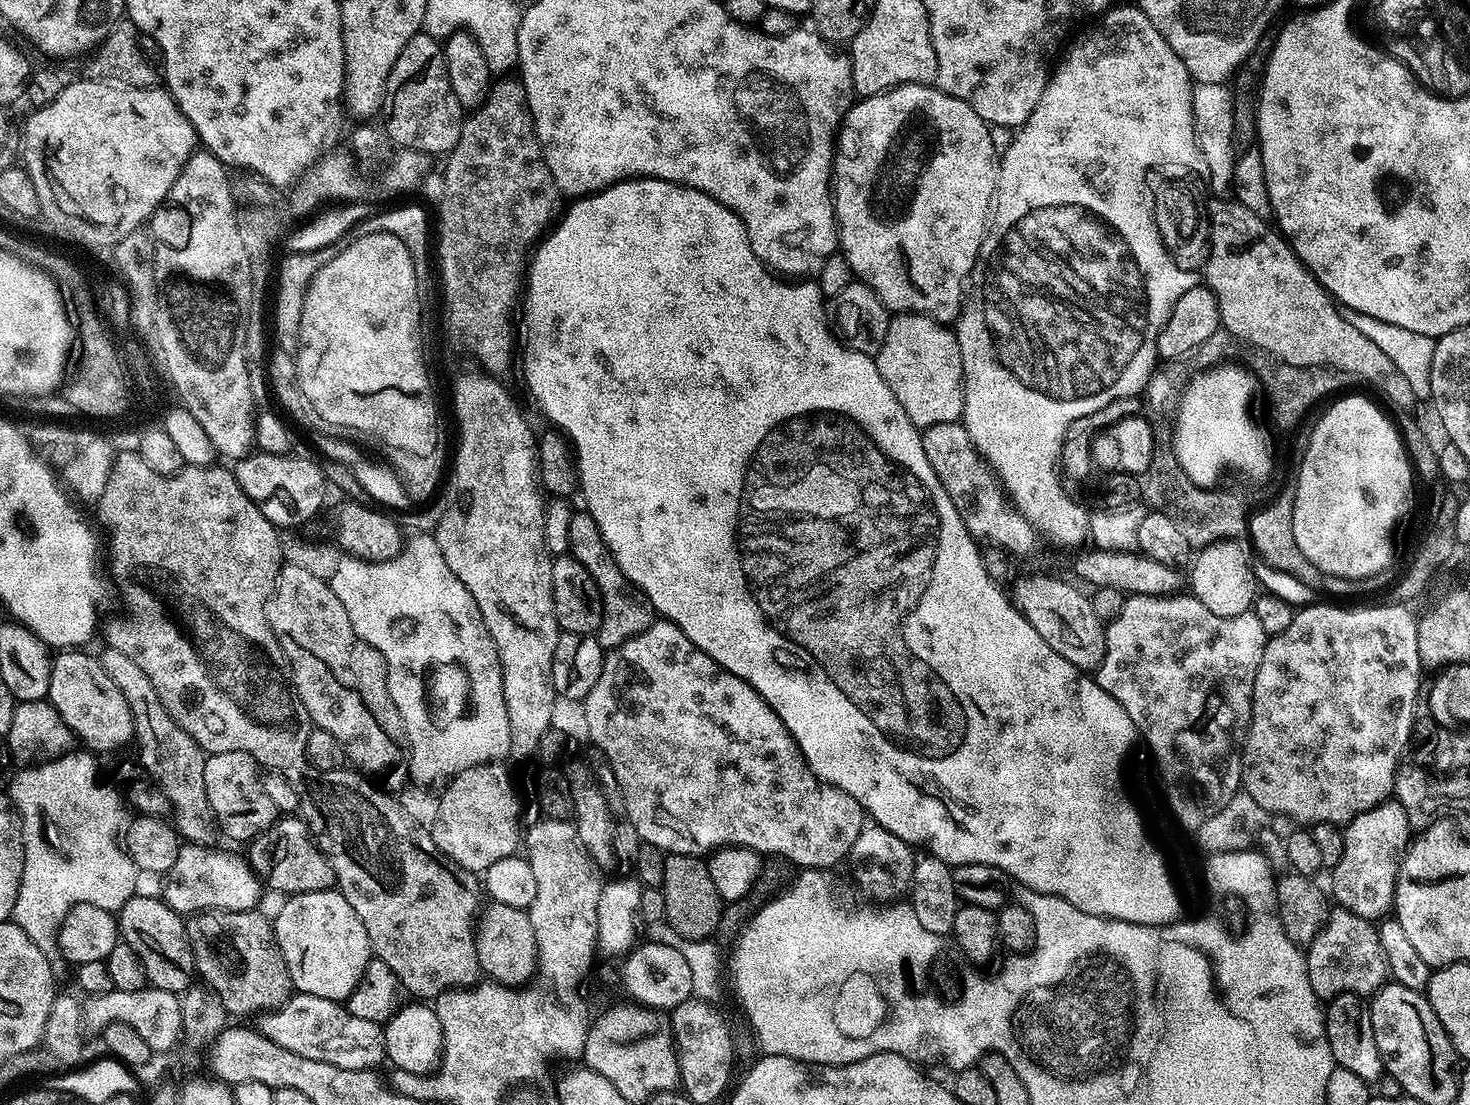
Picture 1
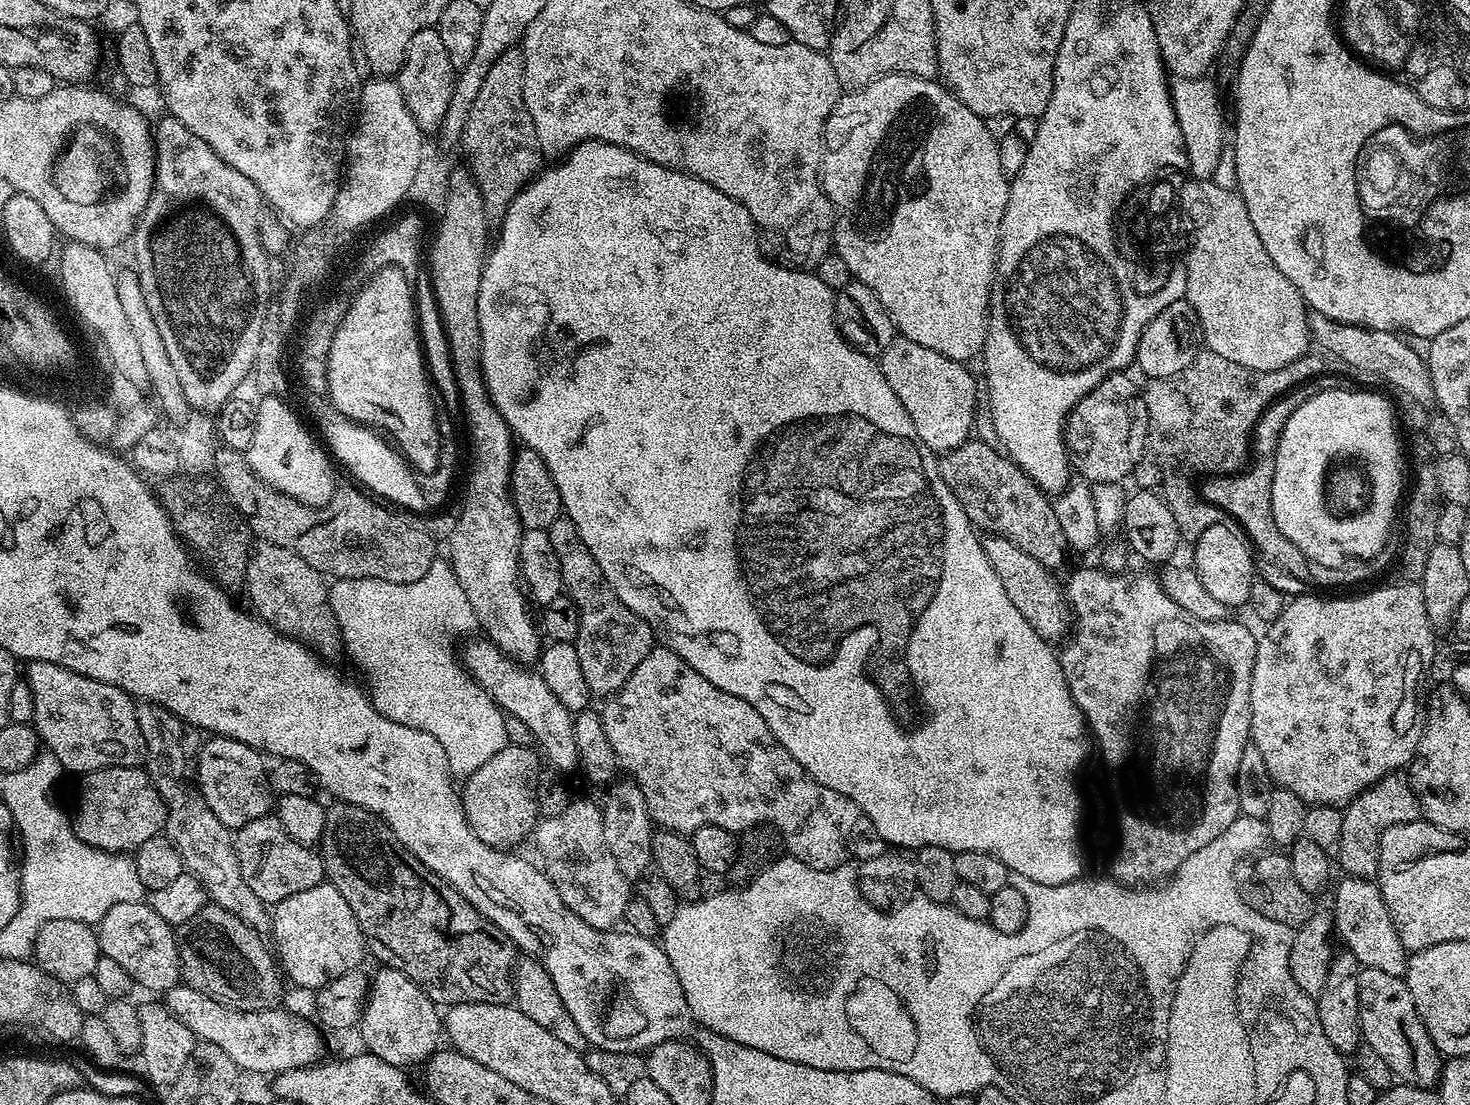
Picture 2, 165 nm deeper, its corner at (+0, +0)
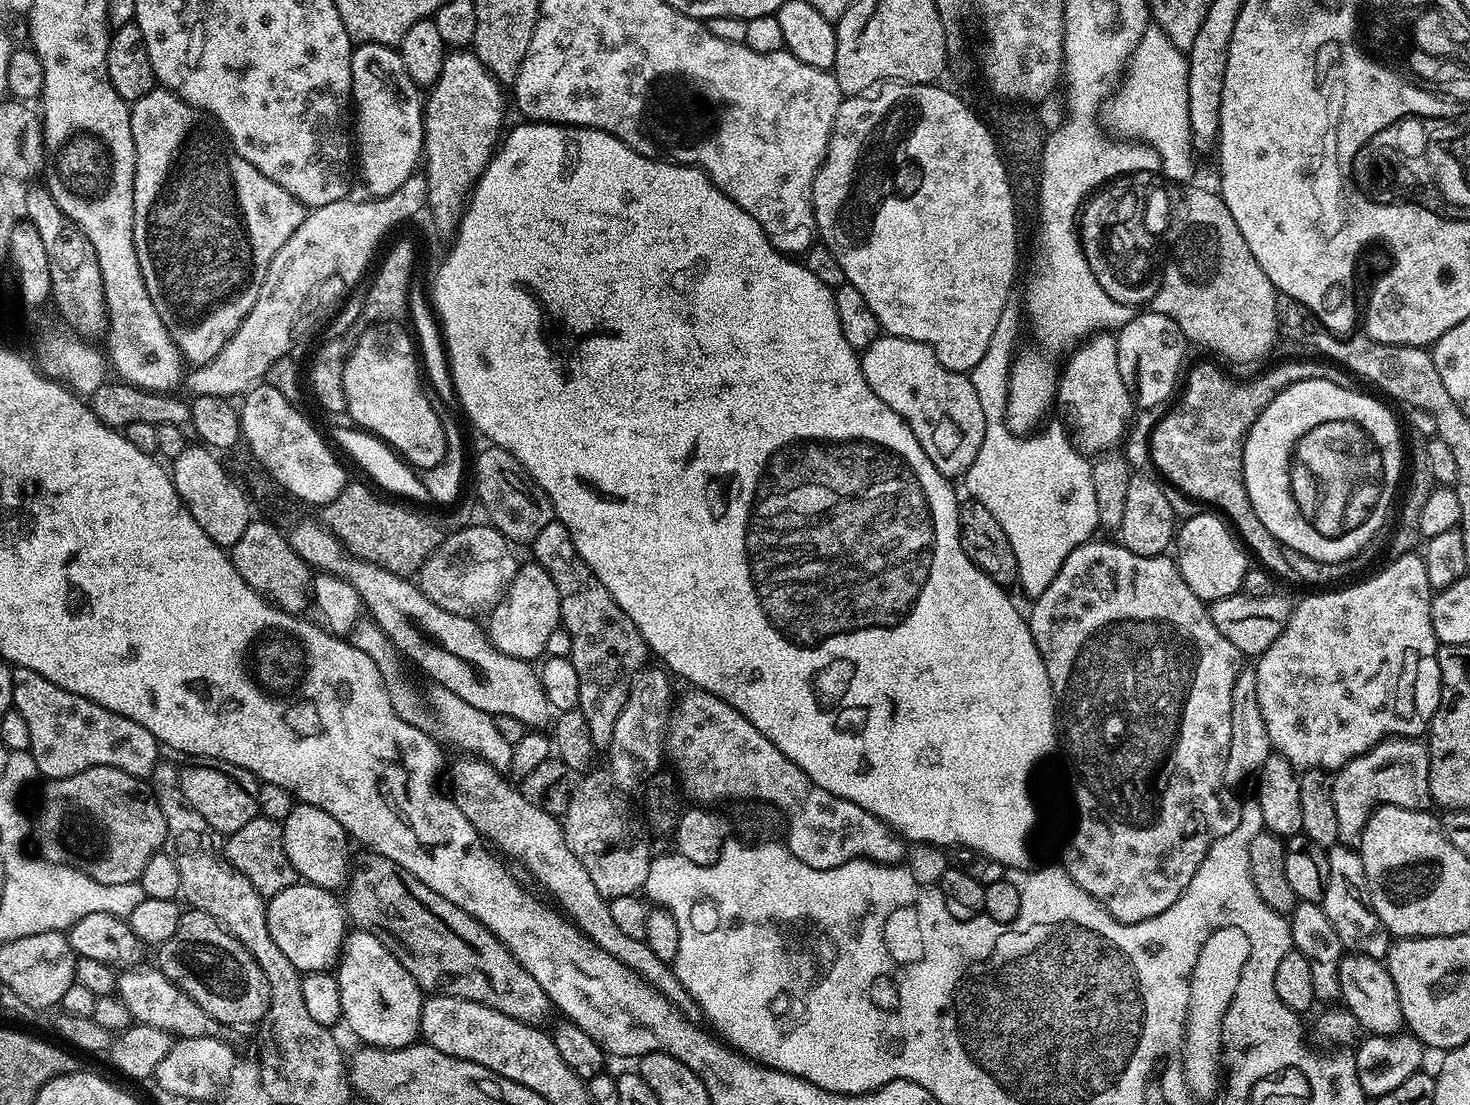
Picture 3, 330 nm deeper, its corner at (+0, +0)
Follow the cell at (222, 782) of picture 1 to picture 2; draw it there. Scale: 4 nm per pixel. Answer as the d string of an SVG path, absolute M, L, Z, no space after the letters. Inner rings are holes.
M212 736L201 743L200 753L196 755L194 783L206 806L214 810L218 822L235 830L273 811L274 793L268 785L268 768L264 760L256 749L225 736Z

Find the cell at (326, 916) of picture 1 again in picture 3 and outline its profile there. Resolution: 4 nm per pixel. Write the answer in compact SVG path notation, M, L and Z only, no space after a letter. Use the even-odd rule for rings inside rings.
M307 882L286 886L282 894L274 894L267 901L266 922L270 926L270 938L294 962L302 974L329 971L339 961L346 935L346 912L335 900L333 893Z

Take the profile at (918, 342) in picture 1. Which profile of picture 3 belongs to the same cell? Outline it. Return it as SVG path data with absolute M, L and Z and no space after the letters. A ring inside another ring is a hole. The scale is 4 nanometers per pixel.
M882 334L869 348L863 349L860 356L860 373L866 378L870 390L874 390L874 394L878 394L878 398L882 398L882 402L886 402L886 406L890 406L890 410L894 410L894 414L898 414L906 422L906 426L910 426L910 430L914 430L914 438L918 438L922 450L926 450L926 458L930 458L930 462L934 462L936 469L949 478L963 477L974 462L974 458L978 458L978 450L982 446L982 438L986 434L986 414L982 414L982 402L978 402L978 394L974 390L971 379L965 373L946 370L946 366L942 366L942 362L938 362L938 358L934 354L934 350L930 350L930 346L926 346L922 342L914 342L910 338L887 334Z

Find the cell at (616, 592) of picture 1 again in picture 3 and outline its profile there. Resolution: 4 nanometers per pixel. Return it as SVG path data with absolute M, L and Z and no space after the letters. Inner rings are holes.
M552 519L532 540L530 551L531 559L542 566L558 588L560 623L570 634L570 659L574 670L578 670L578 710L590 726L593 749L607 750L614 738L614 722L626 706L632 679L645 667L650 649L626 610L614 602L610 590L582 562L564 524Z

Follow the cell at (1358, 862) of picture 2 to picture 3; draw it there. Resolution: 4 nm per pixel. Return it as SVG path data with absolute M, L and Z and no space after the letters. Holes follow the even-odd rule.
M1397 736L1382 740L1366 754L1342 765L1332 776L1334 811L1338 813L1338 841L1359 845L1368 815L1381 804L1428 810L1434 801L1430 794L1430 758L1423 739Z

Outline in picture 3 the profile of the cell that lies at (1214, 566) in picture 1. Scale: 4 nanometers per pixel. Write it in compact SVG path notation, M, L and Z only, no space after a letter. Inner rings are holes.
M1201 510L1197 516L1189 516L1179 525L1174 537L1174 559L1186 586L1190 586L1190 590L1205 602L1237 595L1243 589L1244 575L1250 567L1250 556L1244 544L1212 510Z

